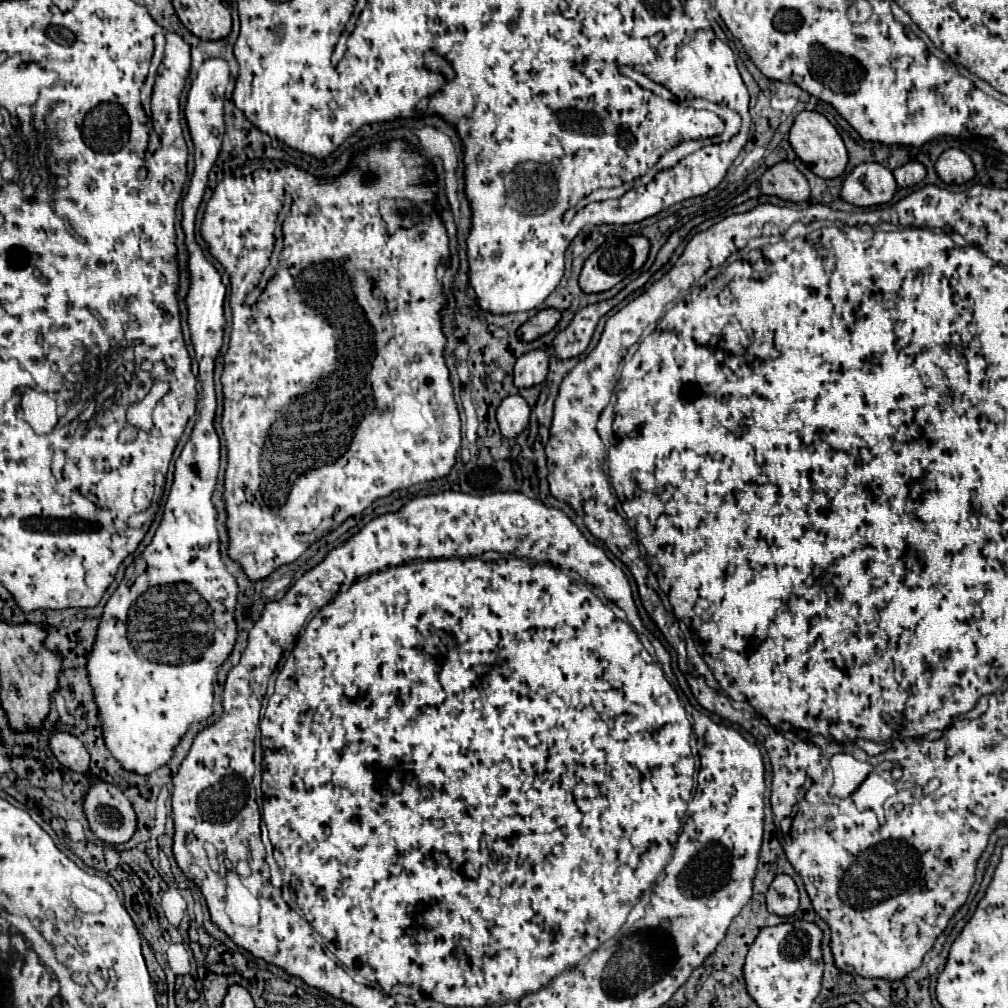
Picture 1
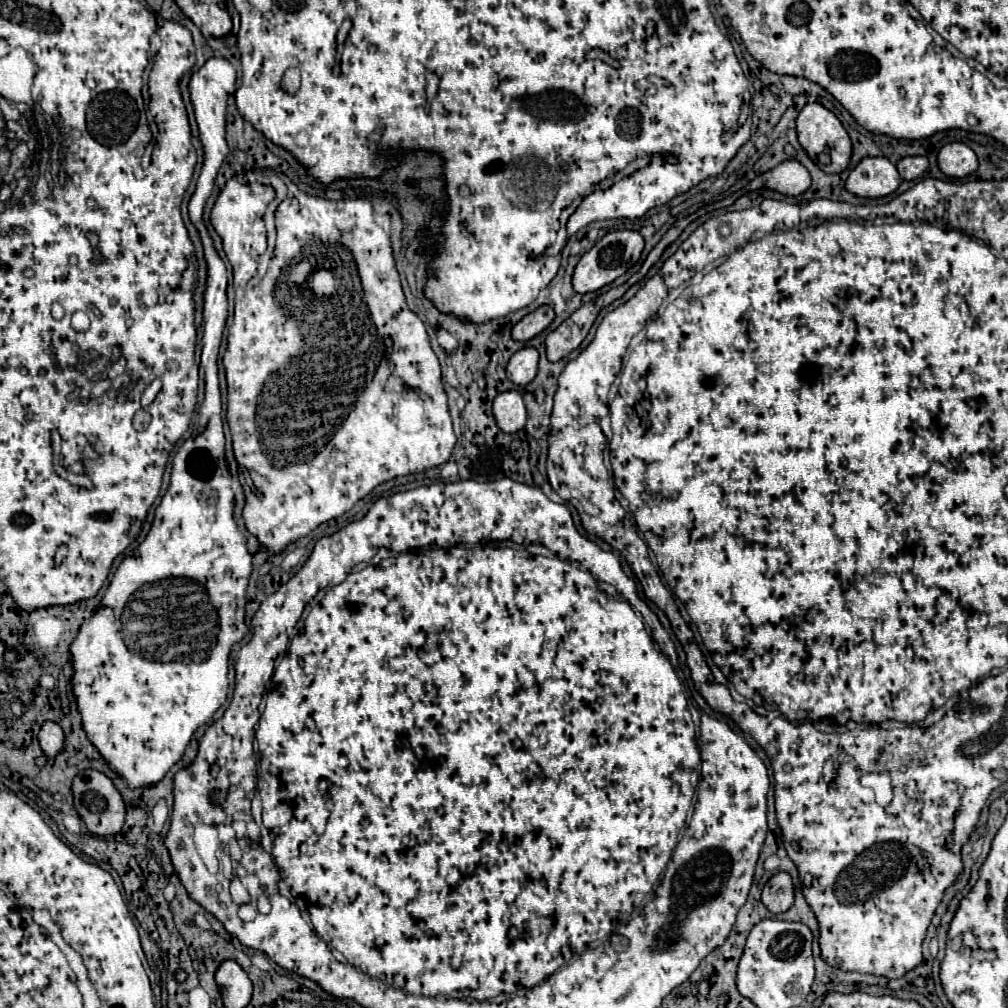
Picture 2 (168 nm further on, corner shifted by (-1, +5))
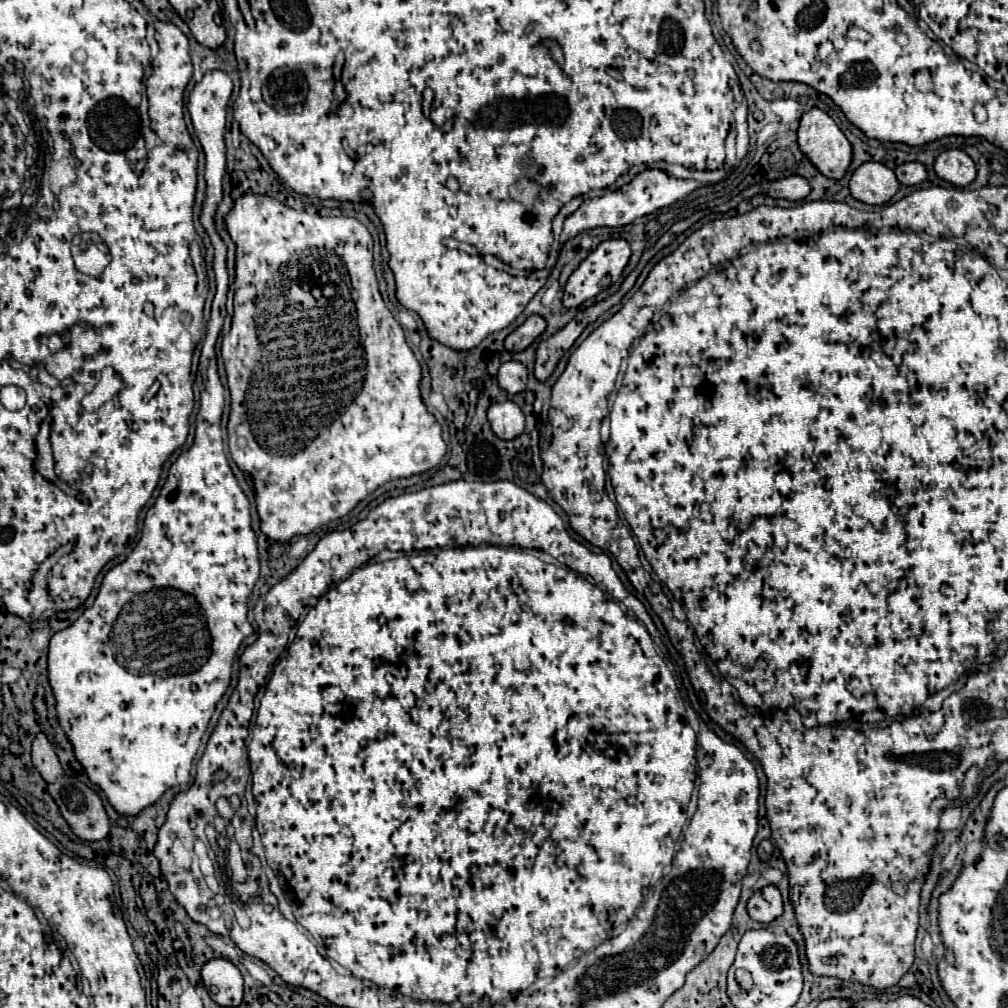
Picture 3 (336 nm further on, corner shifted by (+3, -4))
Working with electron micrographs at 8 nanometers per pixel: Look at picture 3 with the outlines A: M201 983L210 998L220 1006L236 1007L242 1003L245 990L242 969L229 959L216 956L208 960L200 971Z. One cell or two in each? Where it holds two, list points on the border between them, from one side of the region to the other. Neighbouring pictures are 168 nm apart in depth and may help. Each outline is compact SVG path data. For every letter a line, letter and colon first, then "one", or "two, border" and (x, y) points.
A: one

